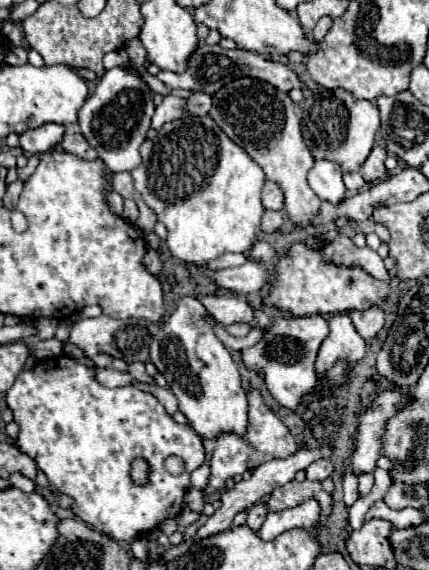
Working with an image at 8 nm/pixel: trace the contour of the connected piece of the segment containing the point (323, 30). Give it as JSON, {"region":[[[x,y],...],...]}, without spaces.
{"region":[[[322,17],[322,19],[316,23],[316,27],[314,27],[314,31],[312,31],[312,37],[314,37],[316,41],[322,41],[322,37],[330,31],[330,27],[332,27],[332,19],[330,19],[330,17]]]}

